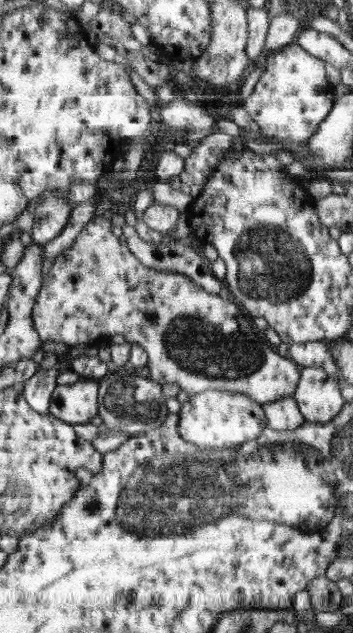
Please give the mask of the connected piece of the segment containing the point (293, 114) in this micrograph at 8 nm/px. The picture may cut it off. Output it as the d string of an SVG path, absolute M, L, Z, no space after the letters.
M296 42L277 48L261 59L262 74L244 107L259 124L266 139L286 141L300 146L312 136L317 124L330 110L333 102L333 85L326 78L324 62L310 56Z

